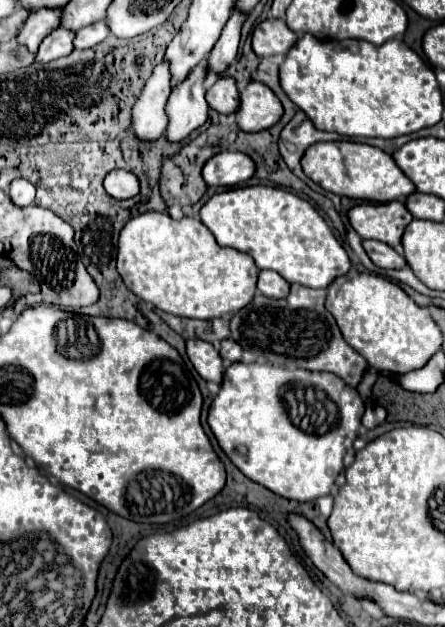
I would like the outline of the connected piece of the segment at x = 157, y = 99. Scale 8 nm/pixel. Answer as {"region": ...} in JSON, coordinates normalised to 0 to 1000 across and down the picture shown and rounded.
{"region":[[[357,100],[344,110],[344,120],[330,126],[330,136],[312,148],[308,164],[299,167],[294,206],[312,225],[335,228],[371,212],[375,203],[371,164],[380,152],[384,152],[380,104]]]}

